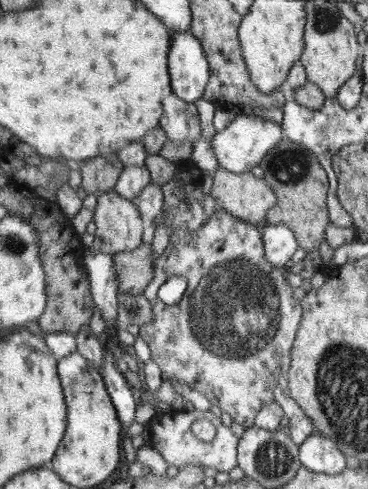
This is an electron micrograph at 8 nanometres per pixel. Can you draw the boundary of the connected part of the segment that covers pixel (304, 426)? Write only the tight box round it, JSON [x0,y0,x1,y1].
[273,387,316,445]

